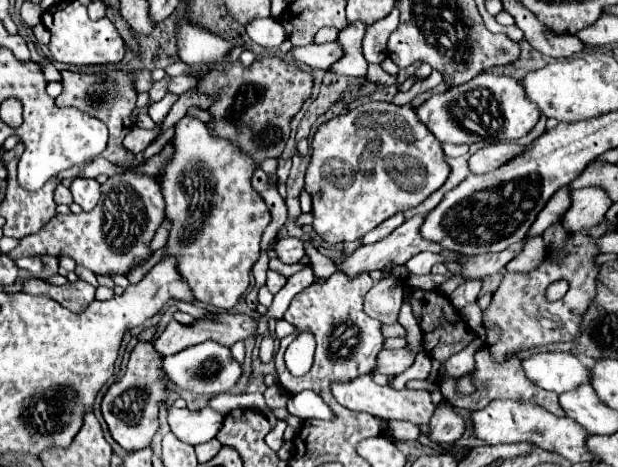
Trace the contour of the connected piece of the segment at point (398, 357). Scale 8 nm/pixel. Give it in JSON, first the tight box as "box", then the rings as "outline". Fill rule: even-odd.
{"box":[377,349,415,375],"outline":[[[399,349],[399,351],[381,351],[381,357],[377,359],[377,371],[385,375],[401,375],[405,369],[409,369],[415,363],[415,351],[411,349]]]}

